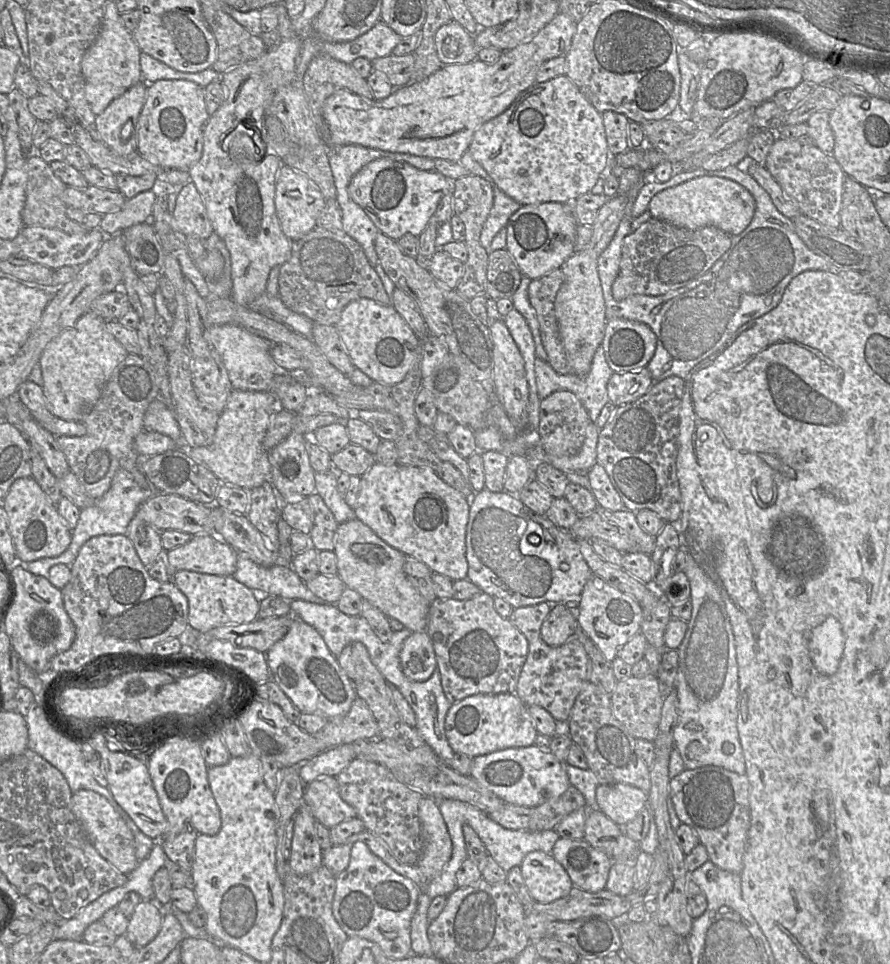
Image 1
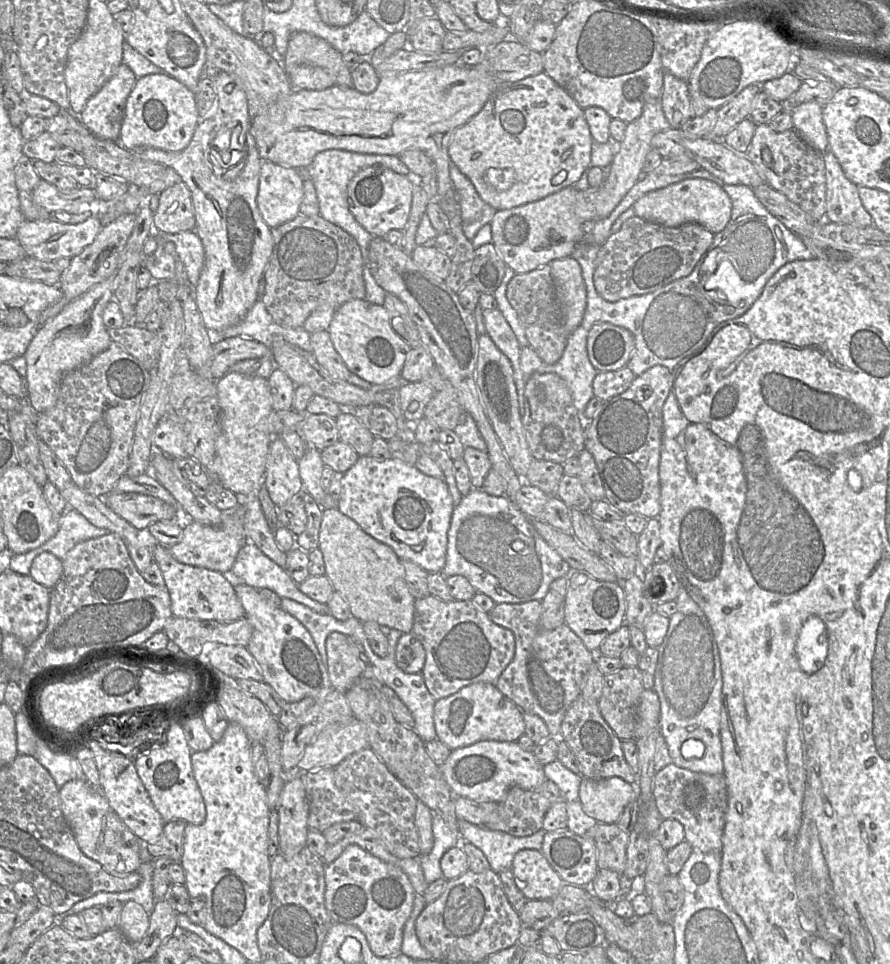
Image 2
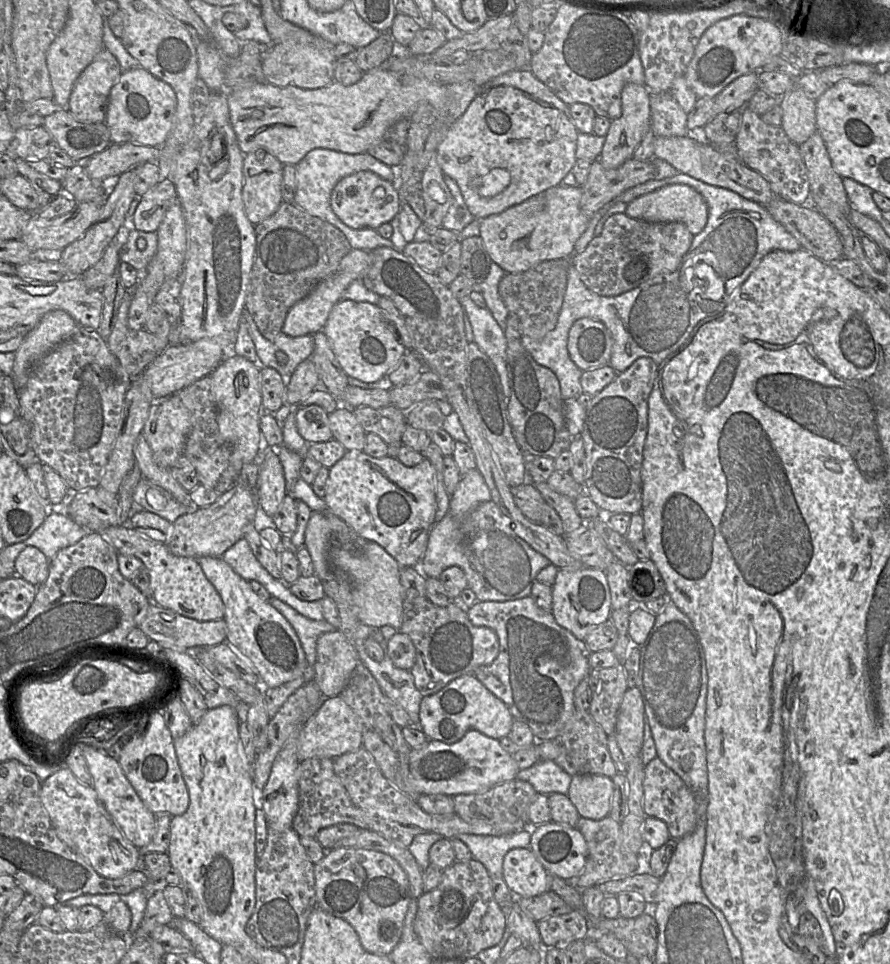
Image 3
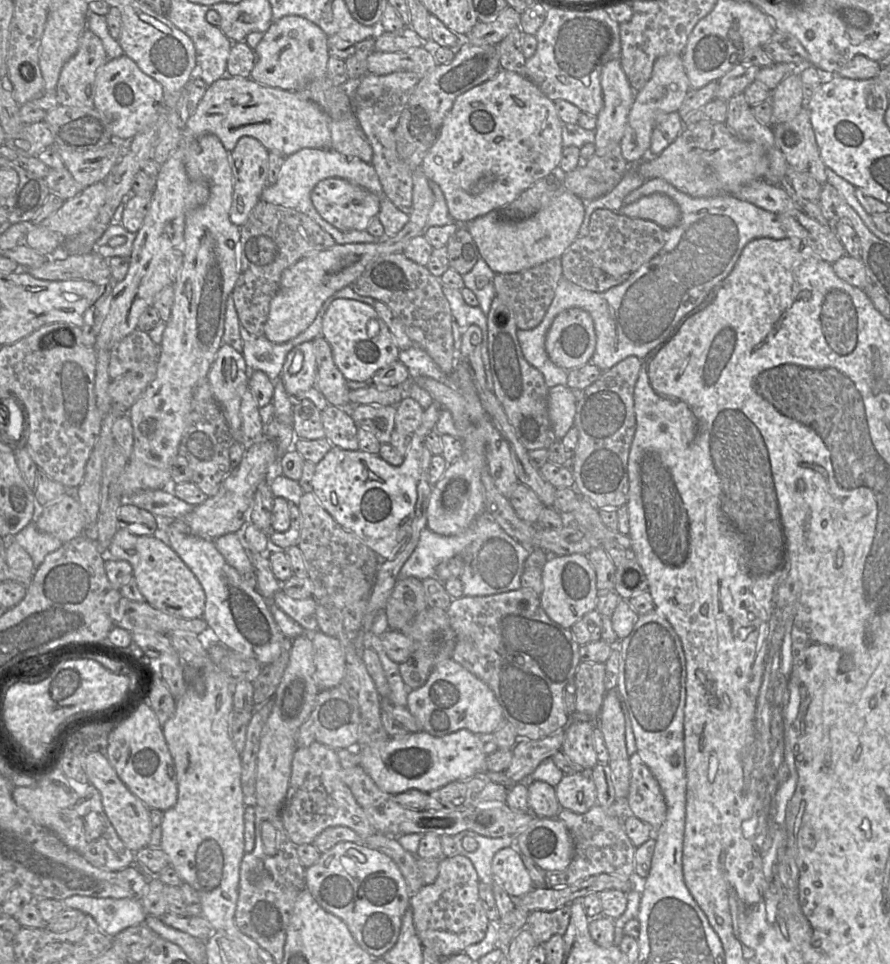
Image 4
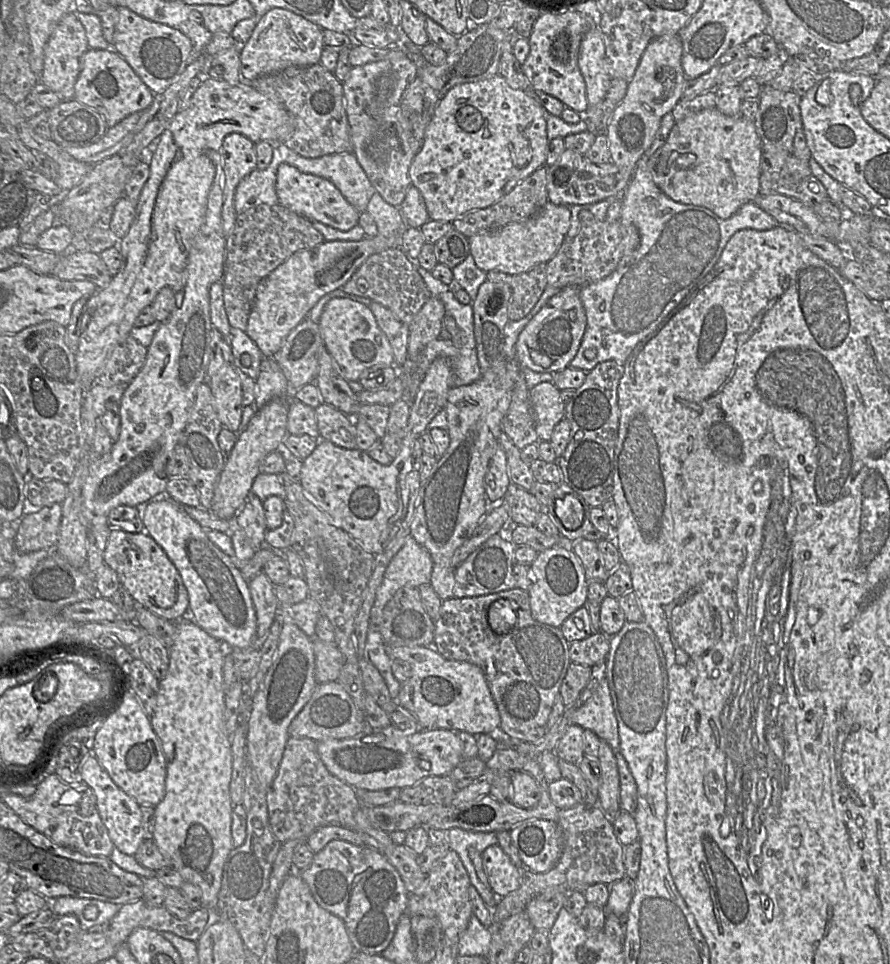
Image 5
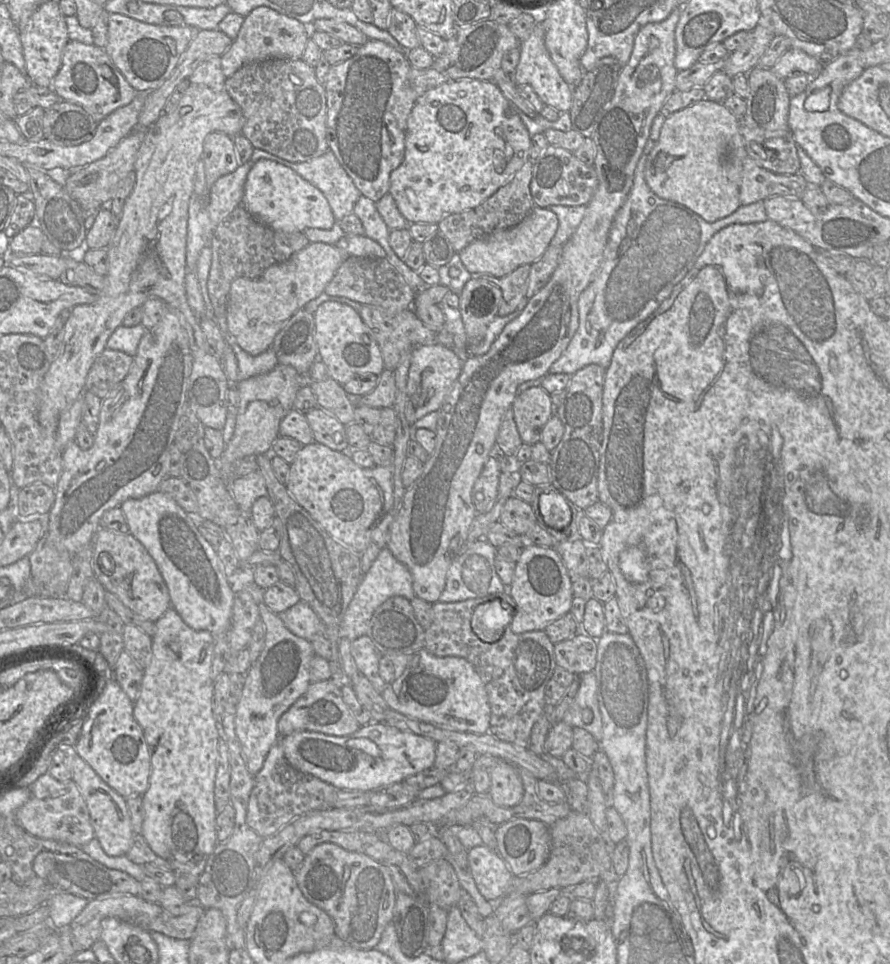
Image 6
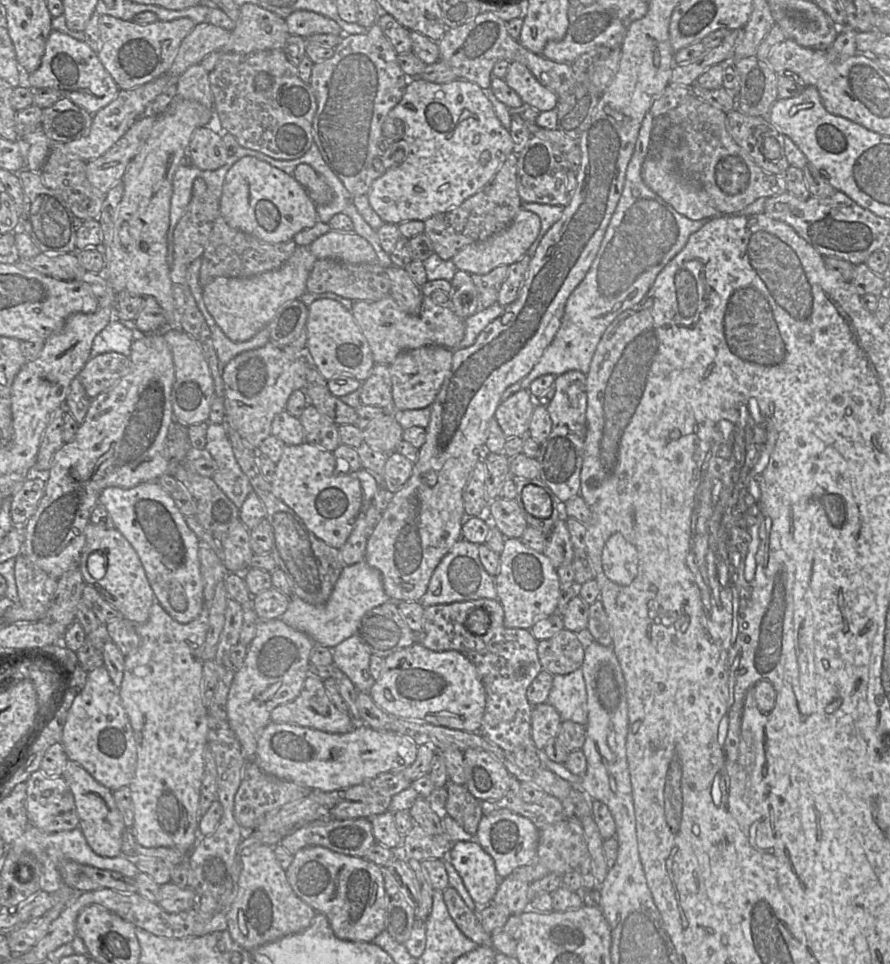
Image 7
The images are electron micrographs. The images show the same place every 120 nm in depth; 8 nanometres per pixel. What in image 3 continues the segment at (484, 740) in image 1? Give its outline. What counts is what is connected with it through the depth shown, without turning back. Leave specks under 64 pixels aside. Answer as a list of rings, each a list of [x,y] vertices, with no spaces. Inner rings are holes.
[[[473,675],[456,678],[435,694],[423,696],[420,703],[419,718],[419,728],[430,740],[441,741],[446,744],[458,742],[469,730],[477,730],[490,738],[499,740],[509,734],[515,722],[506,704]]]

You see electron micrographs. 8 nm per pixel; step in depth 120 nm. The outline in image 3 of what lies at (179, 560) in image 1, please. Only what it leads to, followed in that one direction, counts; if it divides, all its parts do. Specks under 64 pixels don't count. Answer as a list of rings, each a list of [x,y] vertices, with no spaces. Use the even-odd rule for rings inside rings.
[[[236,483],[210,506],[192,508],[173,522],[170,537],[165,544],[172,554],[180,557],[222,558],[223,553],[243,537],[245,528],[253,522],[257,508],[256,488],[253,491]]]

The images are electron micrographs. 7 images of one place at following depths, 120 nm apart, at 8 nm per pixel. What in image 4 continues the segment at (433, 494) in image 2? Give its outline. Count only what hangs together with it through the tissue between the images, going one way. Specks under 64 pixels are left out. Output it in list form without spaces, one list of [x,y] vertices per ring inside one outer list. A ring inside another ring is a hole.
[[[436,401],[424,409],[421,423],[411,435],[410,446],[404,455],[403,463],[399,466],[390,465],[378,454],[370,454],[360,450],[345,450],[337,446],[332,446],[321,461],[315,464],[312,493],[314,493],[317,501],[340,526],[355,534],[375,552],[379,559],[392,561],[410,534],[417,500],[421,447],[426,435],[434,429],[441,411],[442,407]]]

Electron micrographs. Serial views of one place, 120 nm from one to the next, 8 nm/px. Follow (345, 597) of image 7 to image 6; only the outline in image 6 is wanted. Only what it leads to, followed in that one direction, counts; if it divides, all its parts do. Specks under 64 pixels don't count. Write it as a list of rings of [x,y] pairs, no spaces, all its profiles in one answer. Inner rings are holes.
[[[385,547],[380,551],[369,570],[364,574],[356,593],[349,603],[340,622],[339,637],[348,638],[352,641],[364,635],[375,609],[392,596],[402,596],[411,600],[415,597],[415,594],[409,570]],[[304,601],[277,614],[294,635],[309,640],[316,634],[325,634],[325,626],[314,610]]]

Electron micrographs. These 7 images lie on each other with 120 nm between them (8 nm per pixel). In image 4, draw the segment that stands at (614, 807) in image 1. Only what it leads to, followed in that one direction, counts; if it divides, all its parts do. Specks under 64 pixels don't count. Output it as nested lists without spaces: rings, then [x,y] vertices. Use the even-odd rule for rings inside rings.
[[[589,772],[564,775],[554,788],[562,809],[583,814],[598,804],[597,789]]]

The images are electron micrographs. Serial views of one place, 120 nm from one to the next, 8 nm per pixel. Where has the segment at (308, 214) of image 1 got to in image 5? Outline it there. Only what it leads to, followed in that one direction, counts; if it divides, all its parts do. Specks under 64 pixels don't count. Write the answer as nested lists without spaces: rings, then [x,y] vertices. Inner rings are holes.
[[[231,133],[224,138],[219,153],[225,176],[222,227],[227,237],[233,232],[238,215],[234,206],[236,188],[257,169],[255,143],[239,133]]]

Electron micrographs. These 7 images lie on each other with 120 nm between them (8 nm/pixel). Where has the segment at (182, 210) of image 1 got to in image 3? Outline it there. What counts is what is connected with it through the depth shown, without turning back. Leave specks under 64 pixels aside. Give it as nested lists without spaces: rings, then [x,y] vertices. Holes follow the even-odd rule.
[[[172,181],[157,183],[141,200],[133,215],[135,228],[142,232],[156,232],[162,223],[166,211],[178,202],[178,194]]]

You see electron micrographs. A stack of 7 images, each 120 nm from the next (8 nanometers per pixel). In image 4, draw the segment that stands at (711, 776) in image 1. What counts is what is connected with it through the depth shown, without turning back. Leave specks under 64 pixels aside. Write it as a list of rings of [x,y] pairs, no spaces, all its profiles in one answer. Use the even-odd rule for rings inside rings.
[[[637,753],[630,754],[630,813],[658,830],[666,818],[667,806],[659,783]]]

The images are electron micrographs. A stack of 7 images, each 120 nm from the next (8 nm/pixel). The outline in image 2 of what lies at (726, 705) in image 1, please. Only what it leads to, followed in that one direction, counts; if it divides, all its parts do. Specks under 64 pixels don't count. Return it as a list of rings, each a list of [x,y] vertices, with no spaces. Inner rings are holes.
[[[683,591],[675,600],[677,612],[669,617],[669,628],[659,648],[659,664],[654,685],[651,690],[659,697],[659,729],[668,746],[672,763],[694,772],[710,775],[722,775],[724,770],[722,744],[720,737],[720,720],[723,709],[723,678],[721,659],[717,641],[705,613],[699,605]],[[682,750],[702,750],[699,757],[685,757]]]

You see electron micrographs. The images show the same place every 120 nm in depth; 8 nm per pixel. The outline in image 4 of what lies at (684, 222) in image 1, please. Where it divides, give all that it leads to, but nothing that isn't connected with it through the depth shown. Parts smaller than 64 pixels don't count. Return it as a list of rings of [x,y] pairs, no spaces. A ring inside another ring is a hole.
[[[654,193],[624,204],[619,212],[632,218],[654,221],[665,229],[676,225],[681,215],[678,204],[662,193]]]

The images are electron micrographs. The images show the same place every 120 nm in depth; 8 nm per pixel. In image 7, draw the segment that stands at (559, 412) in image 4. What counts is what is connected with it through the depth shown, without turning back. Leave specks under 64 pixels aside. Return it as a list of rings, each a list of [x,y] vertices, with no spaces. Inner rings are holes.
[[[522,389],[499,404],[494,419],[507,438],[529,437],[530,420],[537,405],[535,399],[528,389]]]

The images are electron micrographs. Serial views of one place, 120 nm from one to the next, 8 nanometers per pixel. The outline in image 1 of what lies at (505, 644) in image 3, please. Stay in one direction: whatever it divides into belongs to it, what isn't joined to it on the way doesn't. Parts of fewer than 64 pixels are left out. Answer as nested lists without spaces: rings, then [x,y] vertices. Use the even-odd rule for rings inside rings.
[[[542,602],[515,608],[508,620],[526,637],[528,654],[521,670],[515,694],[528,706],[540,706],[557,722],[568,721],[575,700],[589,679],[589,657],[573,636],[561,646],[550,646],[541,638],[541,625],[554,604]]]

